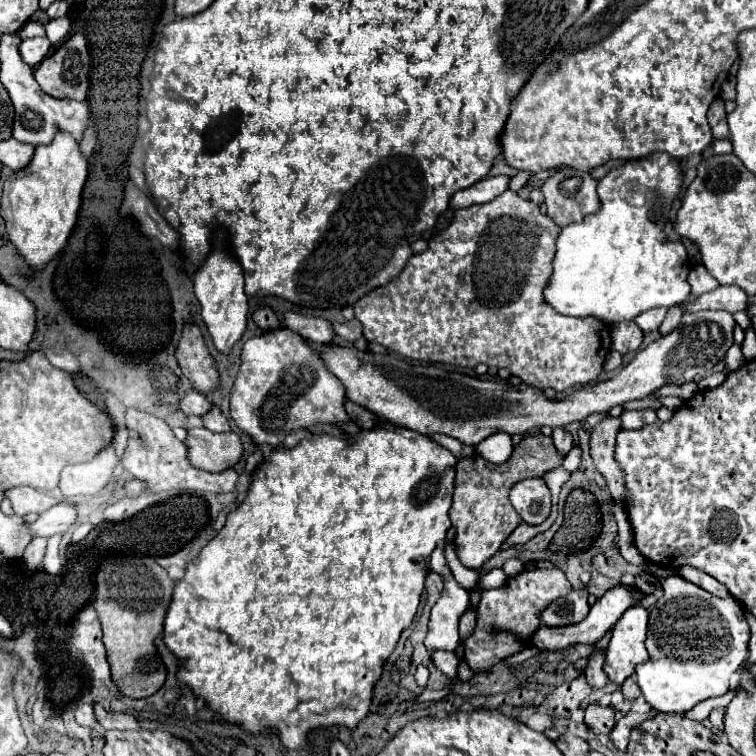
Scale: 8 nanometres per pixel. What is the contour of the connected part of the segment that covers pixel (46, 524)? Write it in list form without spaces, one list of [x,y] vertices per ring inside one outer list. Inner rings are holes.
[[[60,502],[54,504],[52,508],[48,508],[46,512],[42,512],[34,522],[26,524],[30,534],[34,538],[38,536],[54,536],[54,534],[62,534],[70,528],[70,524],[74,524],[76,520],[76,508],[74,502]]]

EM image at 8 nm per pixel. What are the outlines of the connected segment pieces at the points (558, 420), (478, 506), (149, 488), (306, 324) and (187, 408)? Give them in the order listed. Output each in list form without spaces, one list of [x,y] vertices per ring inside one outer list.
[[[702,310],[696,314],[684,314],[682,316],[682,326],[678,326],[676,330],[672,330],[666,336],[660,336],[656,342],[652,342],[650,346],[646,346],[640,354],[636,354],[636,358],[624,366],[614,378],[604,380],[604,382],[596,382],[594,386],[582,386],[580,390],[574,390],[568,396],[560,396],[560,398],[546,398],[542,390],[530,388],[530,386],[508,386],[506,382],[486,382],[480,378],[472,378],[460,372],[448,372],[444,368],[436,368],[436,366],[410,366],[406,360],[392,356],[392,354],[376,354],[374,360],[374,352],[362,352],[354,346],[334,346],[332,350],[324,350],[322,358],[328,366],[328,370],[342,380],[342,384],[346,386],[348,392],[348,400],[376,412],[380,418],[396,424],[396,426],[404,426],[408,430],[420,432],[420,434],[448,434],[452,438],[458,438],[464,444],[478,444],[480,440],[488,438],[494,432],[508,432],[508,434],[526,434],[530,428],[542,428],[542,426],[568,426],[572,422],[580,422],[590,414],[596,412],[608,412],[614,406],[620,406],[628,400],[636,400],[636,398],[646,398],[650,396],[654,390],[658,390],[664,384],[684,384],[694,380],[696,376],[704,376],[708,374],[728,352],[728,348],[734,344],[732,340],[732,332],[734,332],[734,318],[728,312],[712,312],[712,310]]]
[[[526,434],[504,464],[488,464],[480,454],[458,458],[450,520],[456,528],[454,546],[466,568],[480,568],[522,522],[508,500],[512,484],[530,476],[542,476],[548,470],[562,466],[562,462],[564,456],[556,450],[552,438],[544,434]]]
[[[126,410],[126,430],[128,430],[128,446],[122,456],[124,468],[140,482],[146,482],[146,492],[166,495],[200,494],[200,492],[232,492],[236,488],[238,474],[234,468],[226,472],[212,474],[194,468],[187,460],[187,448],[184,441],[178,440],[172,428],[152,414],[140,410]]]
[[[296,312],[286,314],[286,326],[296,330],[300,336],[306,336],[314,344],[328,344],[336,336],[334,326],[328,320],[302,316],[302,314],[296,314]]]
[[[190,392],[190,394],[186,394],[182,400],[180,400],[180,404],[178,404],[178,408],[184,412],[184,414],[192,414],[192,416],[206,416],[210,410],[212,410],[212,402],[206,398],[206,396],[202,396],[202,394],[194,394],[194,392]]]

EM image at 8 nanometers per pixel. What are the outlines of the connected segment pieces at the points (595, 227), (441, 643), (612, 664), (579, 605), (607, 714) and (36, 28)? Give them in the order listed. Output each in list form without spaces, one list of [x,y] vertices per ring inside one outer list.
[[[650,154],[644,160],[626,162],[620,168],[610,170],[598,182],[598,194],[602,208],[586,216],[578,224],[568,224],[560,230],[556,238],[556,254],[552,260],[552,276],[544,288],[544,300],[556,312],[574,318],[596,318],[604,324],[618,324],[624,320],[634,320],[638,314],[660,308],[676,306],[690,296],[688,272],[690,262],[682,242],[668,240],[662,234],[662,226],[668,218],[672,200],[680,194],[682,170],[678,160],[668,154]]]
[[[440,544],[430,556],[430,570],[440,572],[444,576],[444,592],[440,600],[434,604],[430,622],[428,622],[428,636],[426,648],[428,652],[434,650],[456,650],[460,636],[458,636],[458,620],[470,604],[470,594],[454,580],[446,558],[444,558],[444,544]]]
[[[636,604],[628,608],[612,628],[612,636],[604,654],[604,672],[616,686],[622,686],[622,682],[634,672],[636,664],[648,660],[648,652],[644,648],[646,626],[648,612]]]
[[[580,588],[580,590],[572,590],[568,596],[562,596],[556,602],[552,602],[540,614],[540,620],[544,626],[568,626],[568,624],[576,624],[576,622],[584,620],[588,610],[590,610],[588,590]]]
[[[590,704],[584,712],[586,712],[584,722],[594,734],[610,734],[612,728],[616,726],[616,716],[610,706]]]
[[[28,20],[28,24],[24,24],[24,28],[20,28],[20,38],[26,40],[26,38],[34,38],[34,36],[44,36],[46,30],[40,22],[34,22],[34,20]]]

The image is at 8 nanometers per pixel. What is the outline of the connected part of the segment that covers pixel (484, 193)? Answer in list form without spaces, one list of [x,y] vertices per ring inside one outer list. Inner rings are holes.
[[[490,176],[480,180],[476,186],[470,186],[466,190],[460,190],[454,194],[450,206],[454,210],[458,208],[466,208],[472,204],[484,204],[494,200],[496,196],[500,196],[504,190],[508,190],[510,184],[510,176]]]

